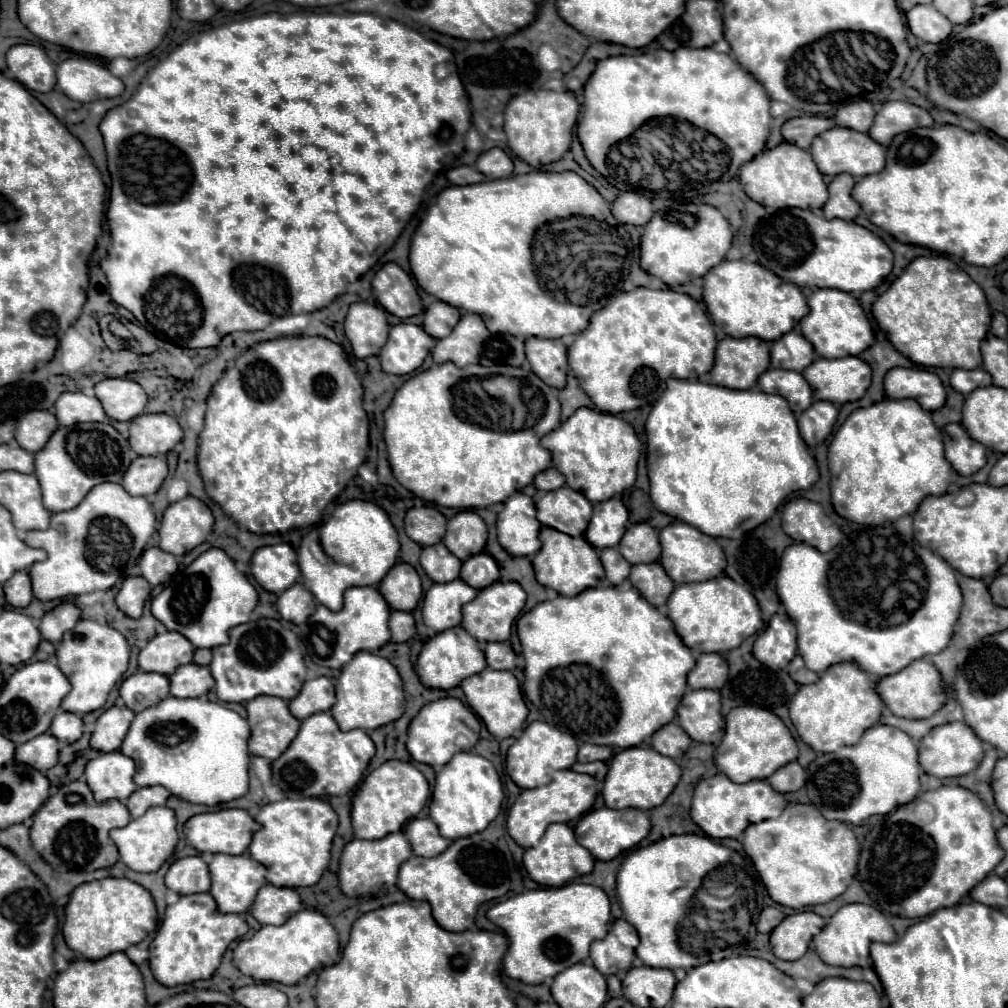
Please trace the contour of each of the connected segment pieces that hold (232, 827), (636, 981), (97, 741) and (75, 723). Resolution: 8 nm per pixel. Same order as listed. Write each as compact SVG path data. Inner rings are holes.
M220 809L214 813L194 815L184 825L184 835L188 843L198 849L200 853L228 853L228 855L242 855L248 851L252 835L260 829L254 817L244 809Z
M632 967L622 979L624 997L636 1007L666 1007L672 999L676 977L670 969Z
M114 705L114 707L106 709L96 721L96 729L90 739L92 749L96 749L96 751L120 749L132 721L134 721L134 713L126 707Z
M60 711L56 713L54 721L52 721L52 735L60 741L66 741L66 743L74 743L82 737L82 717L76 715L76 713L68 713L68 711Z

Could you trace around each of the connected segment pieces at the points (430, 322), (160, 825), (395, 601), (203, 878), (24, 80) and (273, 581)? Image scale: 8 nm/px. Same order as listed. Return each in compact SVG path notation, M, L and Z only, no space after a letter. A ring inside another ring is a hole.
M436 301L434 305L430 305L424 315L426 317L424 317L422 327L434 339L446 337L458 325L458 321L462 317L462 313L456 307L448 305L448 303L442 303L442 301Z
M166 805L148 809L142 817L132 819L126 827L112 829L110 831L110 839L116 843L122 863L126 863L134 871L154 873L168 861L168 857L174 855L174 849L178 845L176 813L170 807L166 807Z
M396 563L382 579L380 593L392 609L414 611L422 597L422 585L416 569L408 563Z
M202 857L176 859L166 873L166 887L178 895L206 893L210 889L210 871Z
M14 45L6 53L8 69L12 75L30 91L48 93L54 89L54 63L48 59L44 49L36 45Z
M282 543L260 547L252 557L252 577L270 593L282 593L300 577L296 551Z

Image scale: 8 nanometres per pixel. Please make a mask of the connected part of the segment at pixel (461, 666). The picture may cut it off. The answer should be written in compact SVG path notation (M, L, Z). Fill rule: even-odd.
M462 627L446 629L442 633L438 633L436 637L428 639L426 645L422 647L422 651L418 655L418 663L416 663L416 671L422 679L422 683L426 687L436 687L436 689L452 689L456 685L460 685L462 679L466 679L474 673L480 673L482 669L486 669L482 645L478 641L474 641L474 637L470 637L470 633L466 633Z

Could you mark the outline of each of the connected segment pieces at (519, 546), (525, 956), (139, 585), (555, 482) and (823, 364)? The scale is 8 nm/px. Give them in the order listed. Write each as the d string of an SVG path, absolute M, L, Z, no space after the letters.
M516 493L512 495L502 511L498 513L498 521L496 521L496 527L498 527L498 541L500 545L514 557L520 557L520 555L534 555L538 553L540 549L540 541L538 541L538 533L540 533L540 521L536 519L536 507L534 507L534 501L532 497L524 495L524 493Z
M568 883L558 889L532 889L532 891L518 893L490 907L486 917L506 933L508 943L510 943L508 953L504 955L504 973L512 979L538 985L558 975L560 971L584 961L588 957L590 943L606 937L608 927L610 927L608 925L610 923L610 901L608 901L608 895L600 887L584 885L584 883Z
M126 577L120 593L116 595L116 605L128 617L138 619L142 615L148 597L150 597L150 583L144 577Z
M554 467L538 473L538 477L534 477L534 487L538 491L554 491L560 489L564 485L564 475L560 471L556 471Z
M860 357L816 359L802 373L814 391L814 399L848 403L858 401L870 387L872 369Z

